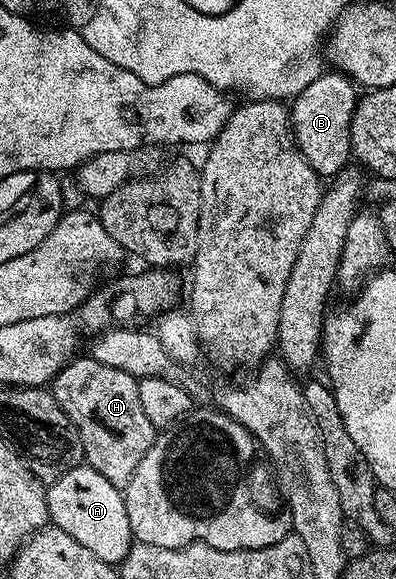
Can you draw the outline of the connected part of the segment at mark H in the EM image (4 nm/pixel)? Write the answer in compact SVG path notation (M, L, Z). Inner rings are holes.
M92 355L81 356L74 356L72 361L68 361L58 371L51 382L51 392L59 407L63 407L63 411L79 431L85 452L84 464L99 471L99 475L103 475L107 483L124 487L129 484L131 475L135 475L135 467L143 463L143 455L147 455L159 429L151 423L151 419L147 419L143 403L139 403L138 378L127 375L127 371L119 371L119 367L107 367L99 363Z

